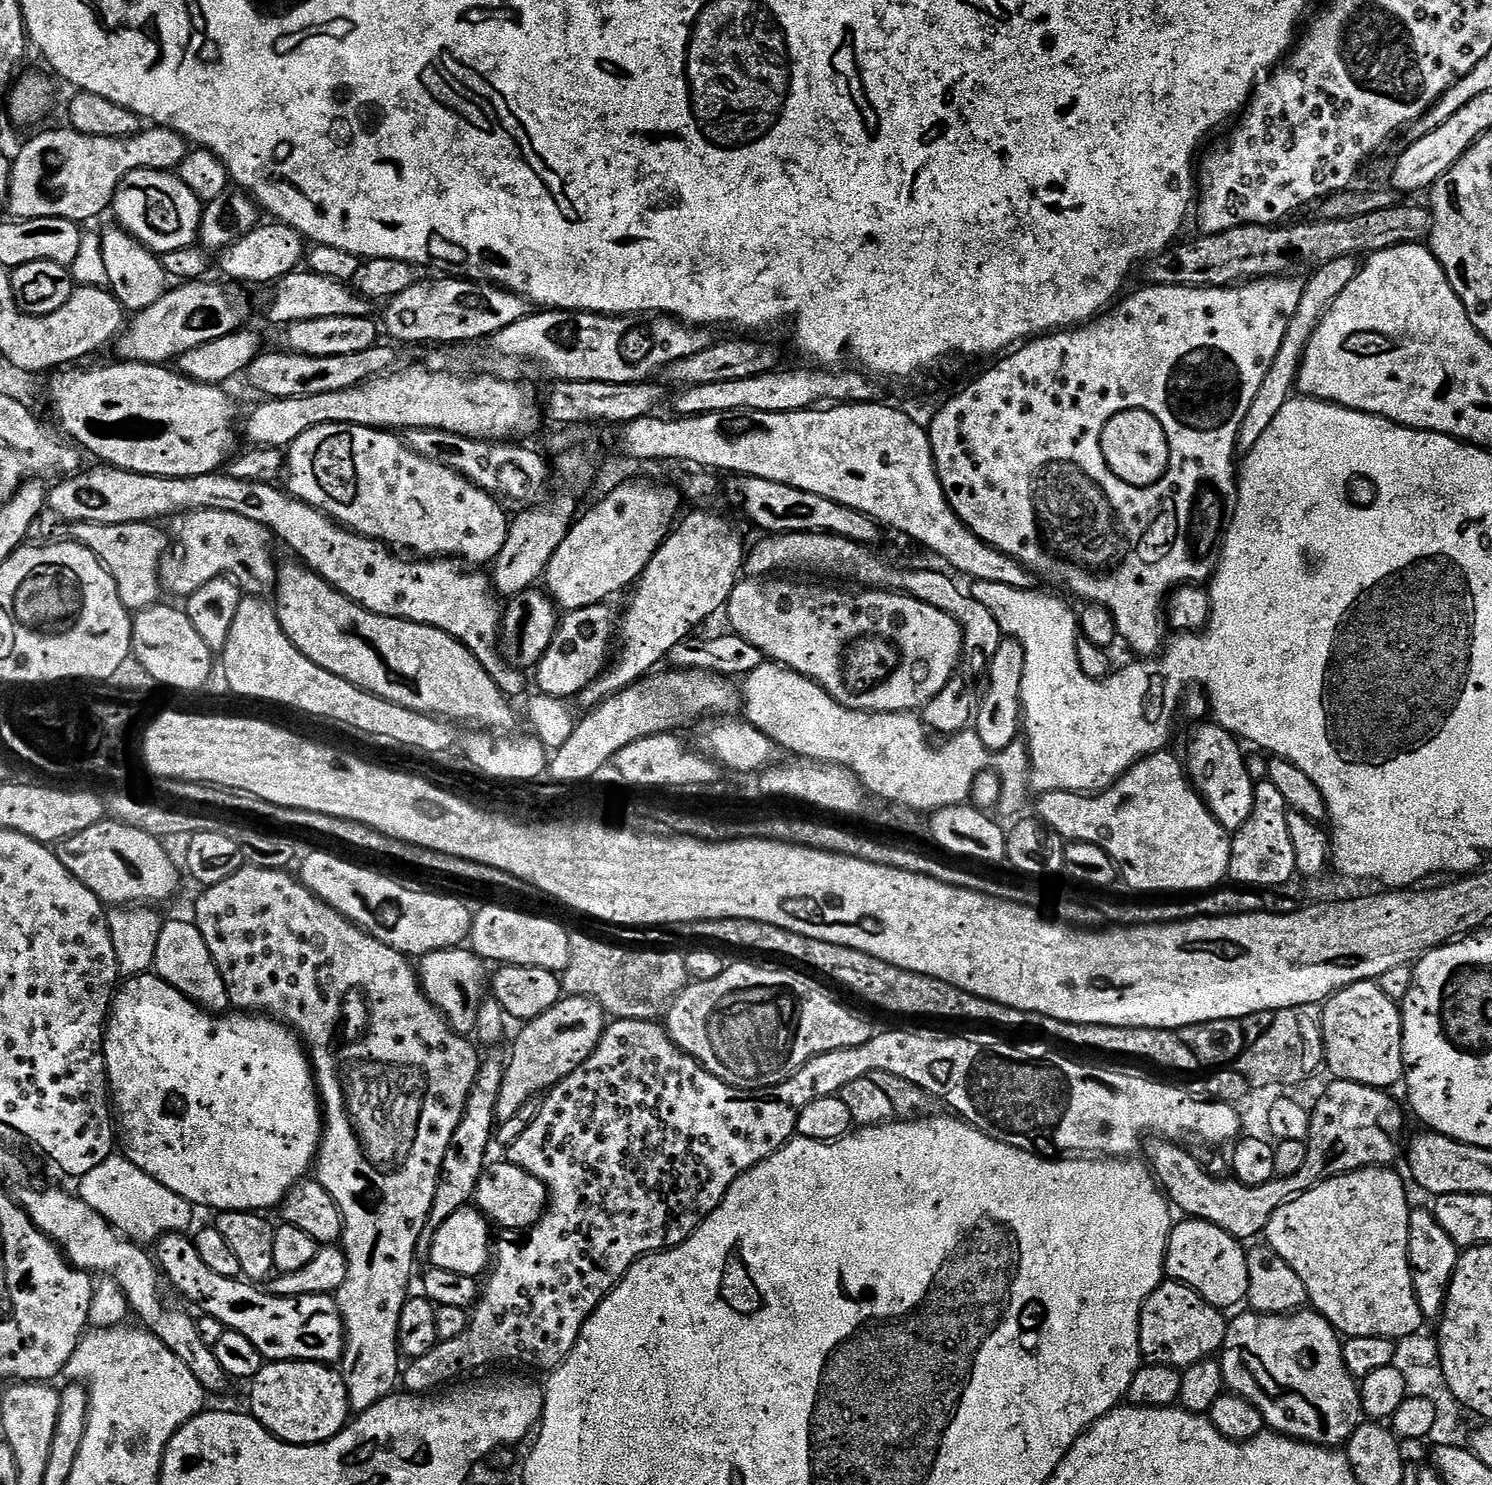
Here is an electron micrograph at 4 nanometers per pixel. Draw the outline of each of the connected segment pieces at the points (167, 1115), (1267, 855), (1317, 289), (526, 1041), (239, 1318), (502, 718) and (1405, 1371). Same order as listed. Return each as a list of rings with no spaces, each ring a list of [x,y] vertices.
[[[145,974],[142,976],[133,976],[125,979],[123,983],[117,987],[116,994],[112,998],[112,1010],[108,1013],[108,1027],[104,1030],[104,1065],[108,1071],[108,1086],[110,1089],[110,1104],[114,1109],[114,1120],[118,1125],[118,1144],[122,1147],[123,1155],[127,1156],[130,1162],[134,1162],[134,1166],[138,1166],[138,1170],[142,1170],[146,1174],[150,1174],[150,1178],[154,1178],[154,1182],[162,1182],[162,1186],[166,1186],[166,1190],[174,1190],[174,1194],[178,1194],[182,1198],[186,1198],[197,1209],[200,1208],[216,1208],[217,1213],[222,1212],[258,1212],[263,1213],[264,1208],[275,1209],[283,1204],[288,1191],[299,1184],[313,1171],[316,1162],[316,1153],[320,1150],[320,1137],[324,1134],[324,1125],[326,1123],[322,1115],[322,1105],[320,1103],[320,1094],[316,1087],[316,1077],[312,1071],[312,1062],[306,1051],[305,1045],[299,1036],[288,1027],[287,1024],[267,1015],[253,1014],[247,1010],[232,1010],[227,1014],[213,1014],[195,1004],[190,998],[186,998],[178,990],[174,990],[174,986],[170,986],[160,976],[155,974]]]
[[[1267,778],[1261,779],[1254,790],[1254,810],[1250,818],[1232,836],[1232,853],[1228,876],[1236,886],[1247,886],[1253,890],[1276,890],[1297,875],[1294,845],[1290,843],[1288,825],[1289,807],[1278,786]]]
[[[1355,256],[1346,258],[1334,258],[1334,262],[1326,262],[1321,268],[1315,269],[1311,273],[1309,280],[1303,281],[1302,299],[1298,301],[1298,310],[1294,310],[1294,318],[1290,318],[1290,326],[1286,330],[1286,338],[1282,338],[1282,346],[1278,350],[1278,358],[1266,370],[1266,378],[1262,381],[1262,386],[1258,389],[1258,394],[1254,397],[1250,410],[1246,413],[1246,422],[1242,422],[1242,430],[1238,434],[1237,449],[1241,453],[1247,454],[1262,438],[1262,433],[1270,427],[1270,422],[1274,422],[1274,417],[1286,402],[1293,399],[1296,388],[1296,375],[1300,373],[1300,363],[1304,357],[1306,346],[1310,342],[1312,335],[1322,322],[1322,318],[1330,310],[1330,306],[1354,282],[1354,278],[1360,273],[1361,261]]]
[[[565,995],[546,1014],[527,1021],[524,1028],[516,1036],[512,1044],[512,1057],[507,1057],[504,1065],[504,1077],[502,1078],[502,1094],[498,1098],[497,1121],[509,1120],[526,1106],[526,1102],[536,1100],[541,1094],[547,1093],[558,1082],[566,1079],[578,1066],[582,1066],[594,1054],[594,1050],[600,1044],[606,1027],[606,1013],[597,1000],[582,998],[581,996]]]
[[[179,1232],[156,1241],[154,1259],[167,1283],[169,1280],[194,1307],[201,1308],[203,1315],[218,1318],[225,1329],[250,1338],[265,1361],[312,1360],[332,1366],[343,1357],[344,1323],[340,1307],[331,1295],[282,1297],[273,1296],[268,1290],[259,1292],[255,1283],[215,1273],[202,1262],[193,1241]]]
[[[292,562],[279,569],[278,615],[282,630],[294,642],[294,646],[310,662],[322,666],[330,674],[358,686],[363,692],[381,696],[406,710],[421,712],[424,716],[443,718],[448,722],[469,720],[472,726],[484,730],[508,730],[516,720],[513,701],[498,688],[494,678],[474,658],[474,654],[461,640],[438,630],[429,624],[410,622],[402,618],[379,616],[362,605],[355,604],[349,596],[343,596],[333,584],[327,584],[317,572],[300,562]]]
[[[1426,1332],[1408,1335],[1406,1338],[1397,1341],[1392,1367],[1398,1370],[1398,1374],[1405,1379],[1406,1390],[1409,1396],[1426,1398],[1435,1404],[1436,1422],[1434,1430],[1428,1435],[1429,1443],[1435,1447],[1442,1445],[1465,1447],[1468,1442],[1467,1431],[1464,1432],[1451,1428],[1451,1426],[1457,1424],[1461,1409],[1454,1398],[1453,1392],[1447,1388],[1444,1382],[1444,1375],[1442,1374],[1439,1361],[1439,1343],[1433,1337],[1431,1339],[1426,1335]]]

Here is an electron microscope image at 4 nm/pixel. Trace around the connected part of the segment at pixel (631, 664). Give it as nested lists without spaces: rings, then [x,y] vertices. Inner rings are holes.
[[[692,512],[684,521],[680,520],[674,530],[668,532],[653,560],[646,566],[635,589],[637,592],[633,594],[628,609],[624,614],[622,612],[622,619],[618,624],[620,653],[616,652],[610,666],[578,695],[578,702],[584,707],[582,709],[598,707],[612,695],[618,695],[620,691],[643,680],[653,670],[659,669],[659,664],[664,664],[669,659],[674,646],[691,637],[699,624],[706,623],[719,608],[721,611],[727,605],[734,586],[741,579],[745,564],[746,544],[744,548],[743,538],[732,529],[732,524],[726,517],[719,516],[716,512]]]

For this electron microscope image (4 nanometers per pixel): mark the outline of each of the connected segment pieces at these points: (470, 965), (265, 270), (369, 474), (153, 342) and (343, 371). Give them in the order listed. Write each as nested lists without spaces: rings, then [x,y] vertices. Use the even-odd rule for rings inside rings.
[[[468,946],[447,948],[419,957],[418,975],[420,987],[428,995],[428,1000],[448,1020],[448,1025],[461,1034],[476,1031],[478,1010],[486,998],[485,961],[477,956]]]
[[[264,222],[250,234],[236,236],[233,241],[220,256],[220,268],[230,279],[240,284],[275,285],[283,276],[297,271],[306,260],[304,235],[288,224]]]
[[[327,424],[326,426],[314,426],[310,430],[306,430],[306,434],[299,436],[286,452],[286,481],[288,480],[286,491],[288,495],[293,496],[295,500],[306,502],[320,512],[325,512],[331,520],[344,525],[345,528],[351,528],[359,536],[368,536],[372,540],[378,540],[380,543],[389,546],[401,544],[402,547],[409,548],[412,551],[409,553],[415,554],[417,557],[459,558],[461,561],[469,560],[469,562],[464,562],[472,566],[491,565],[497,554],[502,550],[502,546],[506,546],[506,538],[508,537],[510,516],[504,505],[486,490],[482,490],[474,482],[467,480],[462,474],[450,470],[450,466],[438,466],[438,462],[430,462],[430,458],[422,458],[422,454],[418,454],[410,447],[407,439],[400,437],[399,440],[396,436],[399,435],[392,430],[367,428],[366,426],[354,426],[353,424]]]
[[[201,278],[191,282],[180,282],[169,287],[154,306],[146,306],[141,312],[135,313],[127,321],[126,327],[118,337],[120,344],[119,359],[124,362],[142,364],[167,365],[175,361],[186,350],[194,350],[194,346],[202,346],[206,342],[214,342],[214,338],[222,338],[231,332],[239,332],[245,327],[244,319],[248,316],[248,300],[240,292],[231,292],[220,284],[211,284],[211,279]]]
[[[375,346],[362,353],[340,354],[338,357],[312,357],[289,350],[282,352],[264,350],[248,363],[246,379],[261,392],[261,397],[273,400],[346,390],[366,380],[383,376],[397,367],[395,350],[382,347]]]

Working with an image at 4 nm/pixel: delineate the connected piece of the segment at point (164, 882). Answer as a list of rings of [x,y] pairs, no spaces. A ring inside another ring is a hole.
[[[105,818],[103,820],[99,820],[94,826],[90,826],[78,834],[67,836],[64,840],[59,841],[59,843],[55,845],[54,851],[56,857],[62,862],[62,866],[66,866],[66,870],[70,870],[70,874],[74,874],[74,878],[78,878],[78,882],[82,882],[82,886],[86,886],[86,890],[93,892],[97,898],[100,899],[101,904],[105,906],[160,906],[156,904],[166,903],[167,900],[179,890],[181,872],[178,864],[178,869],[176,869],[175,862],[172,861],[170,857],[168,857],[168,852],[163,848],[163,846],[165,845],[162,843],[162,840],[156,836],[146,834],[143,832],[143,830],[134,830],[134,826],[126,826],[125,824],[119,824],[117,820]]]

